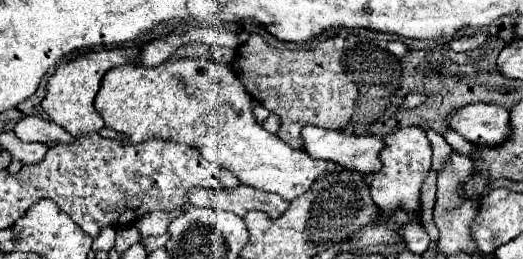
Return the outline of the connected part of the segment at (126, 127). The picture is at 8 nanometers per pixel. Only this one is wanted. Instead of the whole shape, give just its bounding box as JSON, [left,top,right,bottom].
[94,57,344,201]

